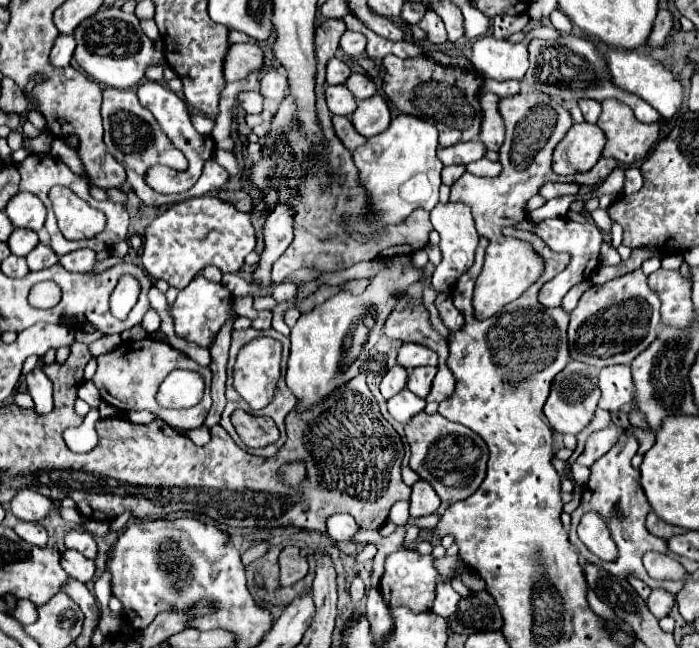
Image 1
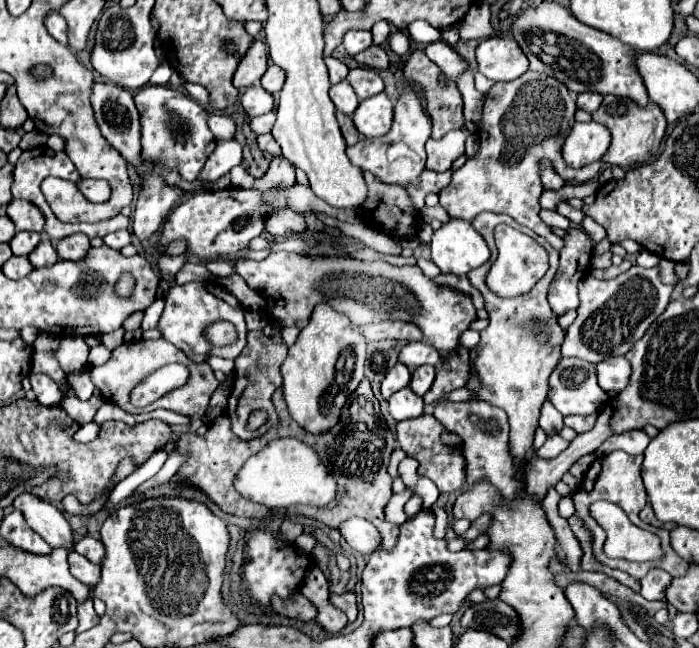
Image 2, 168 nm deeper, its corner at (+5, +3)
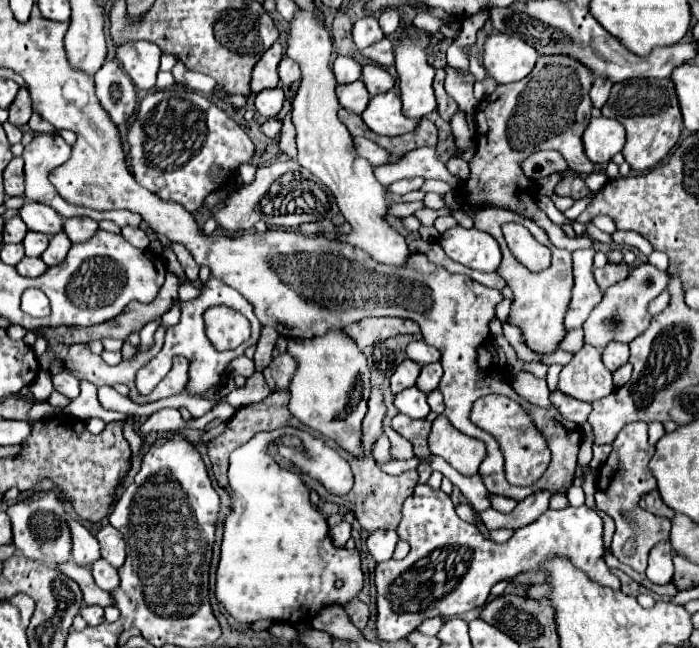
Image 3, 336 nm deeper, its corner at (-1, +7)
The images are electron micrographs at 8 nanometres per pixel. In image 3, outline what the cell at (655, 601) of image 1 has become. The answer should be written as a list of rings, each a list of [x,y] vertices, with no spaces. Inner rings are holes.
[[[658,543],[648,557],[646,577],[656,585],[668,585],[672,581],[672,547],[670,543]]]

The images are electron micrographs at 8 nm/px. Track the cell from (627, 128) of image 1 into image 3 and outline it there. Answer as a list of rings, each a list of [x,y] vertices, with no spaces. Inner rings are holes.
[[[632,79],[626,83],[616,83],[606,105],[602,107],[602,115],[612,117],[624,125],[626,143],[622,155],[632,171],[646,171],[662,161],[678,143],[682,133],[682,113],[676,103],[676,93],[670,79]]]

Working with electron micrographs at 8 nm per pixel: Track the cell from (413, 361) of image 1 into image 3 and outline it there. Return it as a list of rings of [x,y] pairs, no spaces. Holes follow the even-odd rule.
[[[412,341],[406,349],[408,359],[420,363],[420,365],[428,365],[434,361],[440,361],[440,351],[432,345],[428,345],[426,341]]]

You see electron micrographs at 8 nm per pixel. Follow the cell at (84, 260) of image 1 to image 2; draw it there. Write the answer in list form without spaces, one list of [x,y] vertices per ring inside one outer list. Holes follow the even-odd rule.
[[[74,233],[56,241],[60,259],[70,259],[70,261],[78,261],[80,257],[84,257],[88,247],[90,247],[90,239],[84,233]]]

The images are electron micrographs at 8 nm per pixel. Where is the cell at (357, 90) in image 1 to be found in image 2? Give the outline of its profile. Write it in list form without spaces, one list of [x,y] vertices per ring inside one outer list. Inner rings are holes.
[[[368,67],[350,69],[348,83],[354,87],[358,99],[368,99],[368,97],[384,91],[384,81],[380,79],[380,75],[374,69],[368,69]]]

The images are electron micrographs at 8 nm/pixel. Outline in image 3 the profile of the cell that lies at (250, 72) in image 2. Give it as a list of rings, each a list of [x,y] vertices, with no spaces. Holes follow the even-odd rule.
[[[274,43],[262,57],[260,61],[254,65],[252,69],[252,91],[258,93],[262,89],[270,89],[270,87],[276,87],[278,85],[278,63],[282,59],[282,45],[280,43]]]

